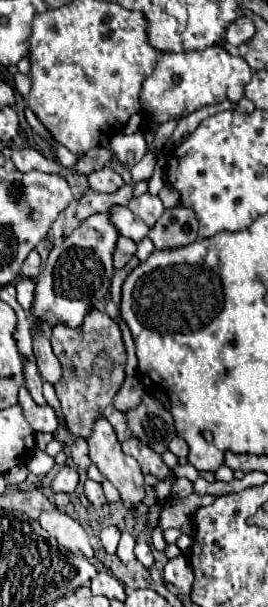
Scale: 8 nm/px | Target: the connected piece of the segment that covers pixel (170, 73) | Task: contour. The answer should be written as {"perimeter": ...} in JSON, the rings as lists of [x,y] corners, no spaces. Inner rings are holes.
{"perimeter":[[[212,45],[204,51],[184,51],[184,53],[162,53],[154,67],[154,73],[144,81],[140,103],[144,113],[144,129],[150,125],[160,125],[172,117],[186,117],[196,109],[206,105],[222,103],[224,99],[240,101],[244,97],[244,87],[250,81],[252,71],[238,55],[230,55],[224,47]]]}

